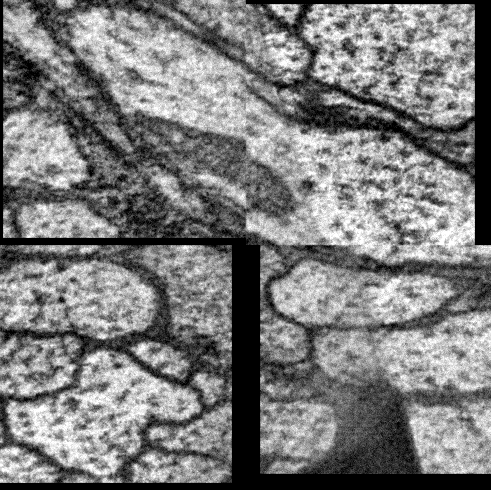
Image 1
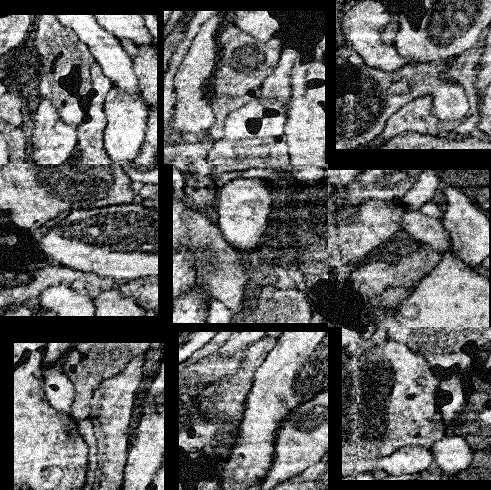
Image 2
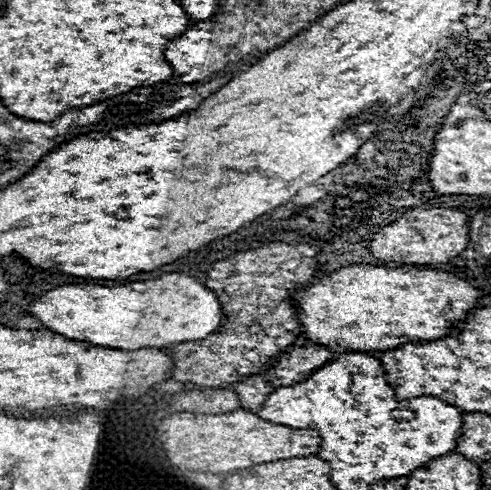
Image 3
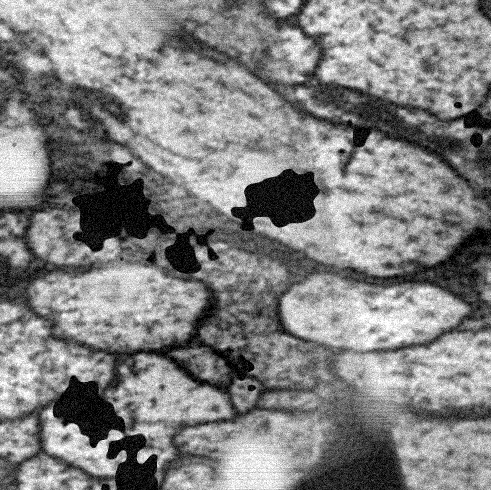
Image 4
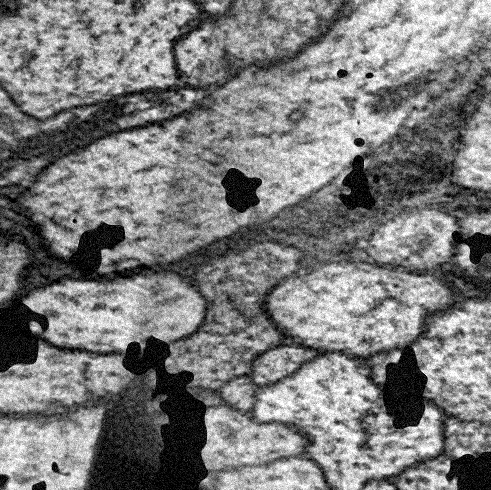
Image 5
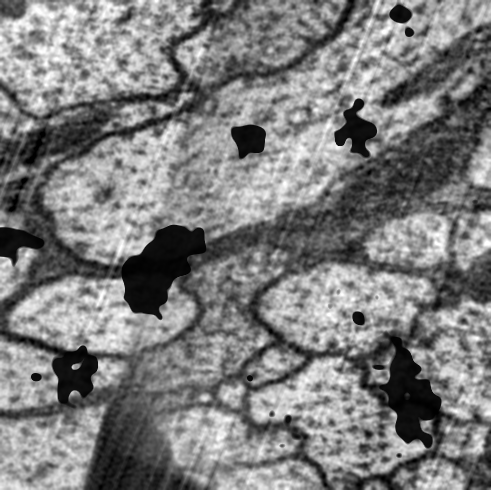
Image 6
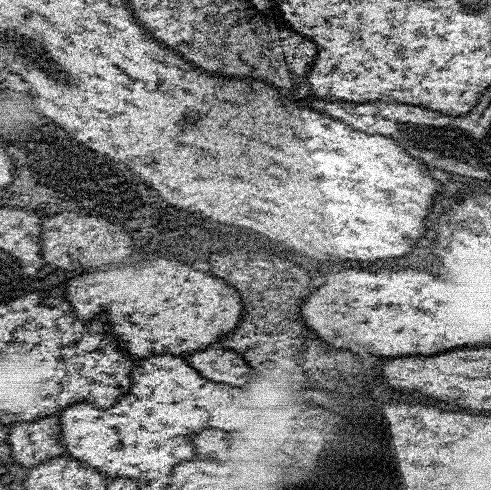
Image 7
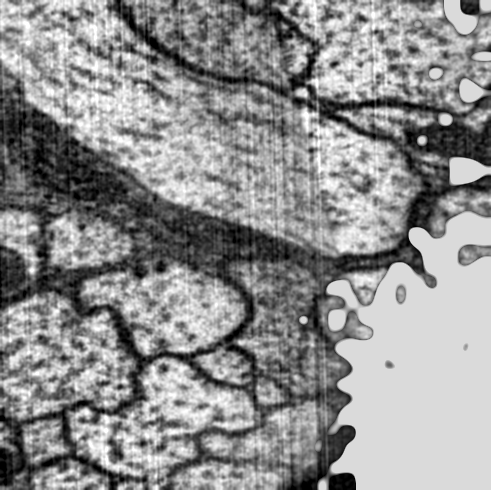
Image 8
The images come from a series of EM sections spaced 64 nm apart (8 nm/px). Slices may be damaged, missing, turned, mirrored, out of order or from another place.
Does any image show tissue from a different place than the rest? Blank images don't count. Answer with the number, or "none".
2

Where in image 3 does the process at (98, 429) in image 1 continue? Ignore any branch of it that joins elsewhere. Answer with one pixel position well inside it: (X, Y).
(348, 400)

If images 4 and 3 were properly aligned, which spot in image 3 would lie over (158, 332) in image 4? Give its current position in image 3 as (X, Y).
(332, 332)

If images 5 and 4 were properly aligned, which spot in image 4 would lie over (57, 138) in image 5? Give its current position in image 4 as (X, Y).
(433, 138)

